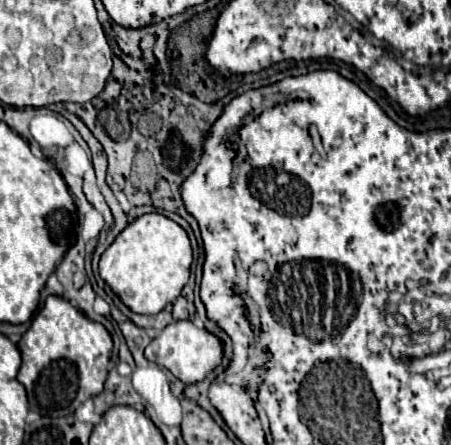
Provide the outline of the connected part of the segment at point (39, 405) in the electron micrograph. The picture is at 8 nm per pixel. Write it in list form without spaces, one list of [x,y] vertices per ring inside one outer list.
[[[57,295],[47,297],[17,347],[23,359],[17,379],[27,389],[31,411],[47,417],[65,417],[85,399],[103,391],[113,347],[111,335],[101,323],[87,319],[67,299]]]

